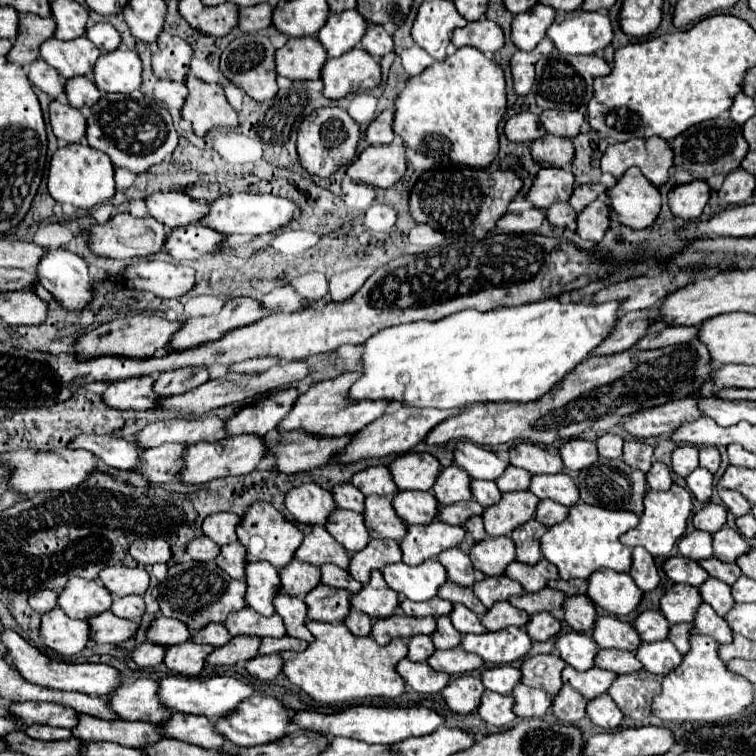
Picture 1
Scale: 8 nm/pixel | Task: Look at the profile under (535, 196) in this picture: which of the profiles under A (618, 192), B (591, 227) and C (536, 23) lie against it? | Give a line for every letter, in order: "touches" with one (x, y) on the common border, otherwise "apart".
A: apart
B: apart
C: apart

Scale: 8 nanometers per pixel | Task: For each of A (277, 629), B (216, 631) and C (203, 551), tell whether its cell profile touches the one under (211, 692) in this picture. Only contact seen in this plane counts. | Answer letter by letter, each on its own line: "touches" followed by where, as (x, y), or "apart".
A: apart
B: apart
C: apart

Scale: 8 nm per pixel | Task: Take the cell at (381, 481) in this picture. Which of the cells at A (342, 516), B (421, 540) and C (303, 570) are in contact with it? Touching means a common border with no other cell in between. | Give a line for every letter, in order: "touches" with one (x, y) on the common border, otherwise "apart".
A: apart
B: apart
C: apart

